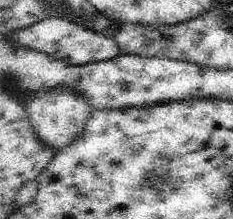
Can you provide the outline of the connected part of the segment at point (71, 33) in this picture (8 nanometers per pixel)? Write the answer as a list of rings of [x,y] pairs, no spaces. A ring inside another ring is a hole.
[[[51,17],[47,21],[41,21],[35,27],[21,29],[17,31],[17,42],[25,47],[37,49],[43,53],[53,55],[57,59],[69,61],[76,66],[89,65],[90,63],[99,63],[100,61],[111,61],[121,55],[121,47],[115,41],[115,38],[103,36],[90,28],[84,28],[73,21],[67,21],[61,17]]]

